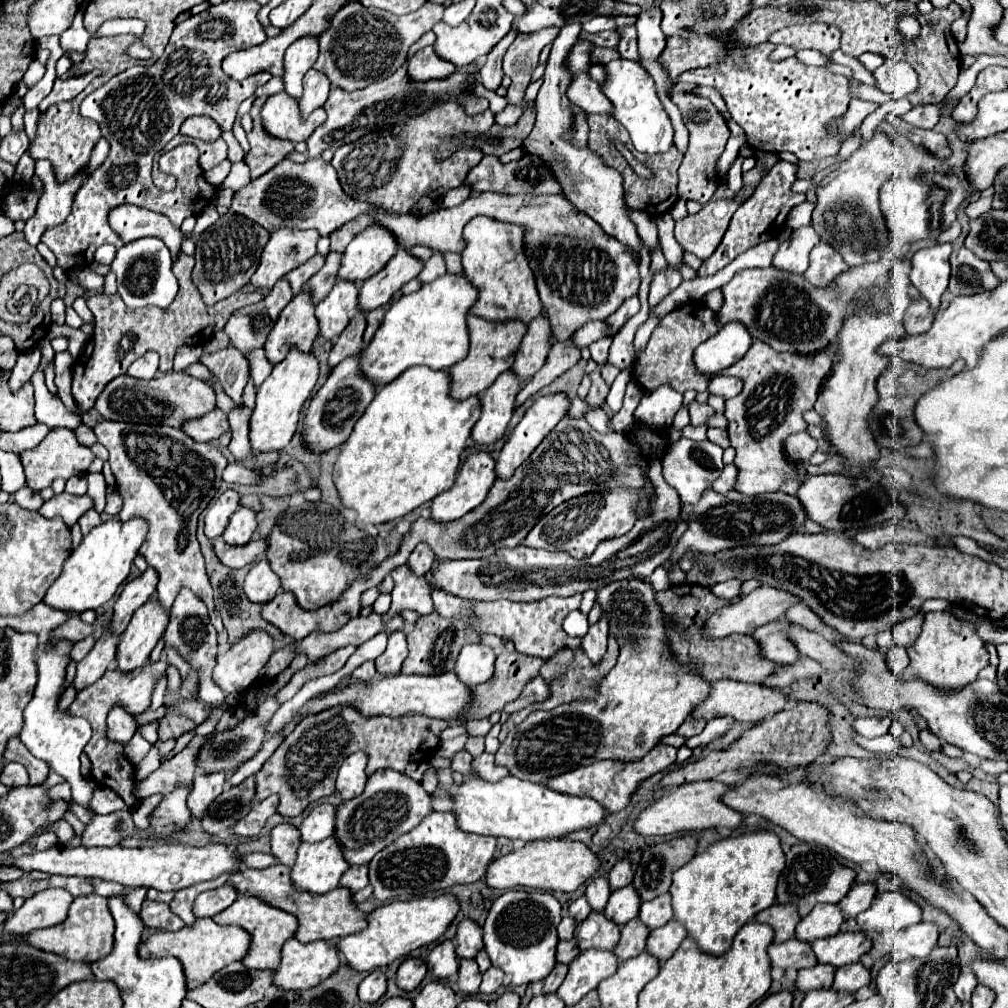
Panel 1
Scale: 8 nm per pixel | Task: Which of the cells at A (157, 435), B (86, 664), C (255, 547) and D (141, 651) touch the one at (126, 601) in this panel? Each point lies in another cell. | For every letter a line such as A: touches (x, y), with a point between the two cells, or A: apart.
A: touches (157, 576)
B: touches (110, 631)
C: apart
D: touches (132, 617)

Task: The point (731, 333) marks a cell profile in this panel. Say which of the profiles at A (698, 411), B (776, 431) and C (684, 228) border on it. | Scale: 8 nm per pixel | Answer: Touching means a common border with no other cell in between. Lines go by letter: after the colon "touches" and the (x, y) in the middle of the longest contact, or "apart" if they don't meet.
A: apart
B: touches (737, 360)
C: apart

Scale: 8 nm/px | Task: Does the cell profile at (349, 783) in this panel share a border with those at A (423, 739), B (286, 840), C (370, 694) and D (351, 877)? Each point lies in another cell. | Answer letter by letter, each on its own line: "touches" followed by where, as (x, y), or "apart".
A: touches (344, 761)
B: apart
C: apart
D: apart

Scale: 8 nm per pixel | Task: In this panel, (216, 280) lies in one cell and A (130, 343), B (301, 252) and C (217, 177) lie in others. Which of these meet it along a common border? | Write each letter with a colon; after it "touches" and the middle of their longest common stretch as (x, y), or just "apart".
A: touches (200, 293)
B: touches (260, 257)
C: apart

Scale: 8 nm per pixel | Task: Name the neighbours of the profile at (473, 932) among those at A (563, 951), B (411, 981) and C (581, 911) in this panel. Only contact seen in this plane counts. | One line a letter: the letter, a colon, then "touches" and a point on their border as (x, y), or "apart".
A: apart
B: apart
C: apart

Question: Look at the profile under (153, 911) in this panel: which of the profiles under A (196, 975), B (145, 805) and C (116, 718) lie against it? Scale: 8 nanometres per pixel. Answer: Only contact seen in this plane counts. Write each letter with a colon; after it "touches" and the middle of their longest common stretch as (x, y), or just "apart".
A: touches (171, 931)
B: apart
C: apart

